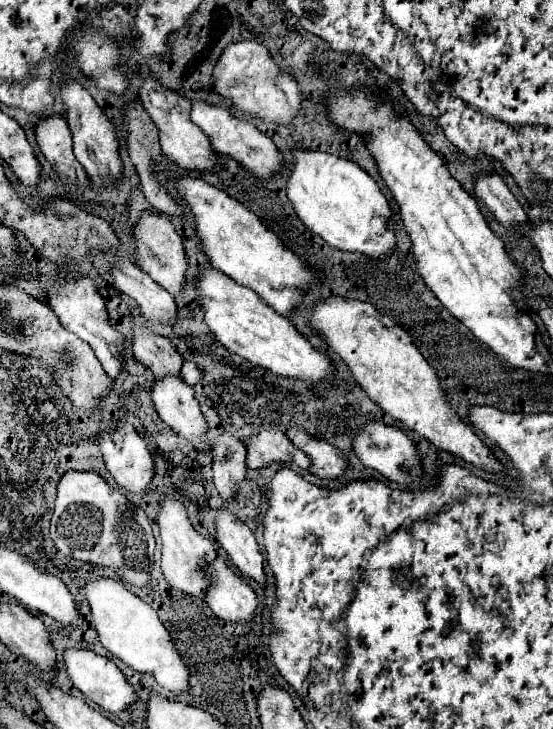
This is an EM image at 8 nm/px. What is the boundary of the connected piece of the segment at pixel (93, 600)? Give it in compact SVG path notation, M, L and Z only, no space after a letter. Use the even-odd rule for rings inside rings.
M98 578L82 586L86 602L90 604L92 624L98 632L102 646L120 658L124 664L132 666L138 672L148 672L156 678L160 686L176 694L184 692L188 686L188 668L180 660L178 650L174 648L168 630L158 620L156 612L132 594L122 582L112 578Z

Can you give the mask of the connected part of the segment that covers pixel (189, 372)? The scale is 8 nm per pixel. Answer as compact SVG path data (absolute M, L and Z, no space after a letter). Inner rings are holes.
M184 361L182 366L182 380L190 386L196 386L202 378L202 372L198 370L198 366L190 361Z

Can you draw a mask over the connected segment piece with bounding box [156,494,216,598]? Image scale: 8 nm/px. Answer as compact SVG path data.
M164 494L160 500L160 510L156 516L156 524L160 528L160 538L162 538L162 574L164 578L178 590L202 598L204 596L204 586L208 586L208 580L200 576L200 568L204 568L208 562L216 558L216 548L212 546L210 540L202 538L190 524L186 508L182 502L176 498Z

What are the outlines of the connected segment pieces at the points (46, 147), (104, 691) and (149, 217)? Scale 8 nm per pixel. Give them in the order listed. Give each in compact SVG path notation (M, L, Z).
M50 114L34 126L34 138L44 158L54 166L64 182L86 184L88 176L82 164L72 154L72 136L64 116Z
M68 648L68 650L64 650L62 660L64 660L64 668L66 668L68 678L74 684L74 688L78 688L88 700L96 702L102 710L106 710L106 712L122 712L136 700L136 694L134 694L132 686L126 682L124 674L118 670L118 666L110 658L98 656L92 650Z
M142 212L140 222L136 222L132 232L132 242L136 250L136 264L162 288L166 288L172 296L176 296L186 280L186 256L182 238L176 234L174 226L168 218L154 212Z

